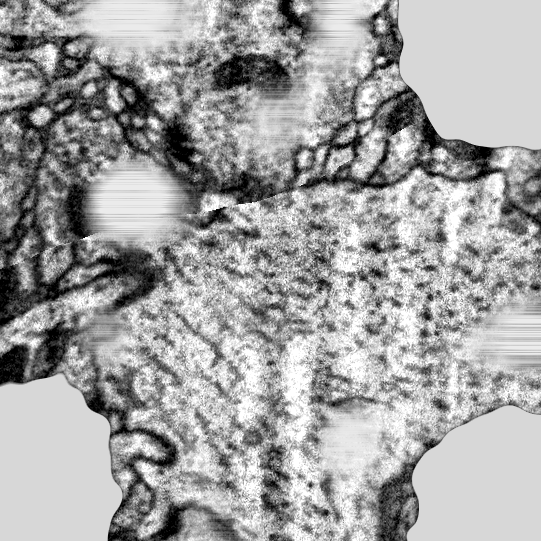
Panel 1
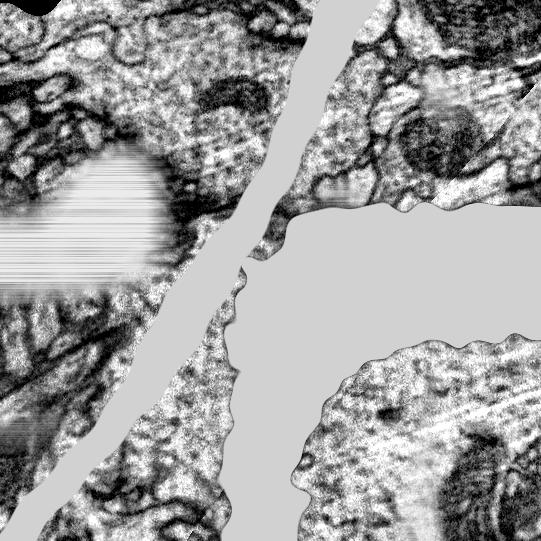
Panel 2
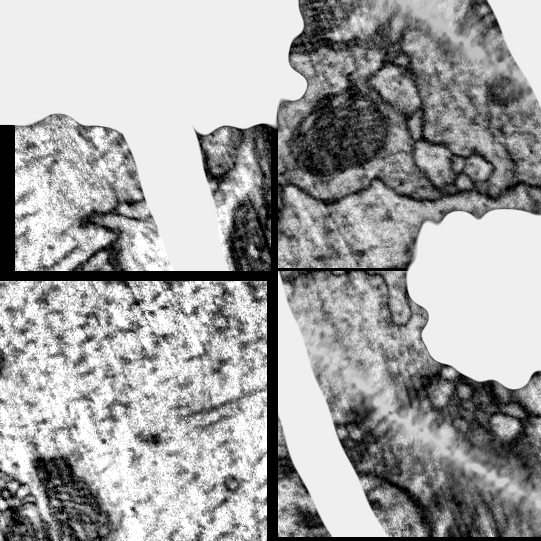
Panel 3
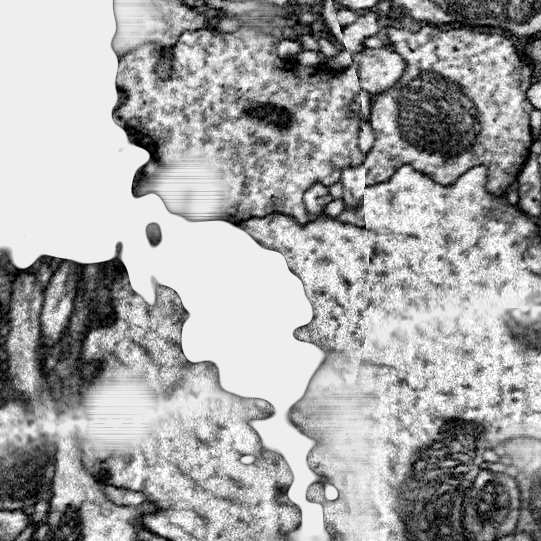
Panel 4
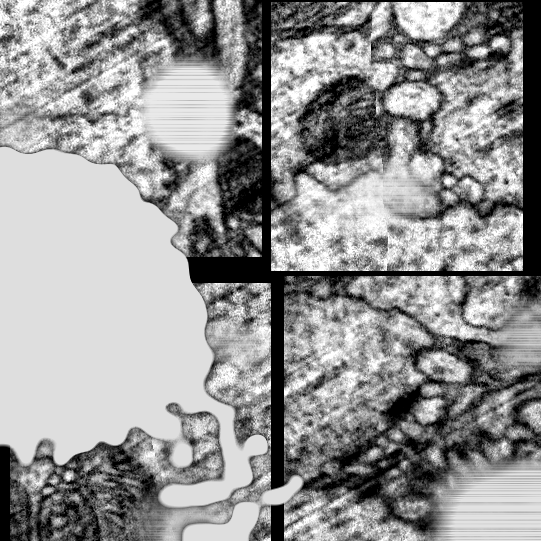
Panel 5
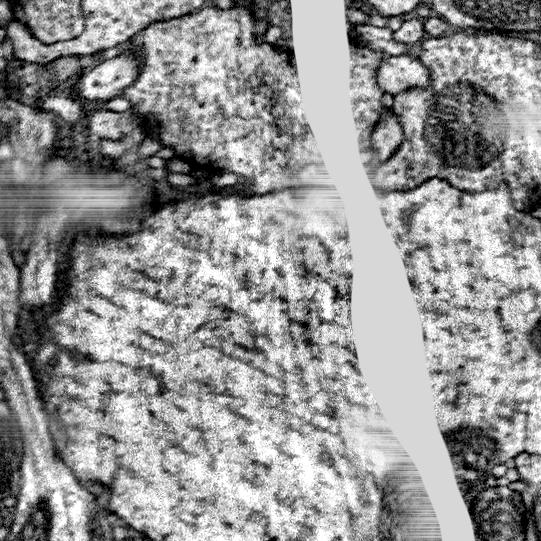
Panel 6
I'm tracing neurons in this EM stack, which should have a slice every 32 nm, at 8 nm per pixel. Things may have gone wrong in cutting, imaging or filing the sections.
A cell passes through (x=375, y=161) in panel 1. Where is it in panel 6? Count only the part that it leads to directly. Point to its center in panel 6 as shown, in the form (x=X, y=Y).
(x=386, y=136)

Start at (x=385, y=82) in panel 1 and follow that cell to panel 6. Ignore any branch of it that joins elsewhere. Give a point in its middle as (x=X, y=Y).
(x=395, y=74)

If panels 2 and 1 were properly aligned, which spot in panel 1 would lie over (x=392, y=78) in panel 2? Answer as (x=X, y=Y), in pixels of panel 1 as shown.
(x=381, y=56)

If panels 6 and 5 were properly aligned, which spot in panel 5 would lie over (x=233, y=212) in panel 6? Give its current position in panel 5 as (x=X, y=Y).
(x=316, y=499)

